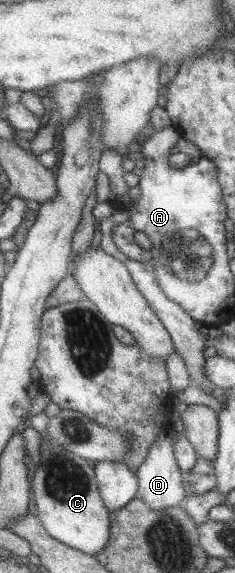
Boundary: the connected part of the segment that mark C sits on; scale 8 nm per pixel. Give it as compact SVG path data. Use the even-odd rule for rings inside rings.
M43 412L30 416L28 422L40 434L39 461L30 484L36 506L34 516L52 538L94 557L108 540L110 518L97 490L93 465L44 436L49 418Z

